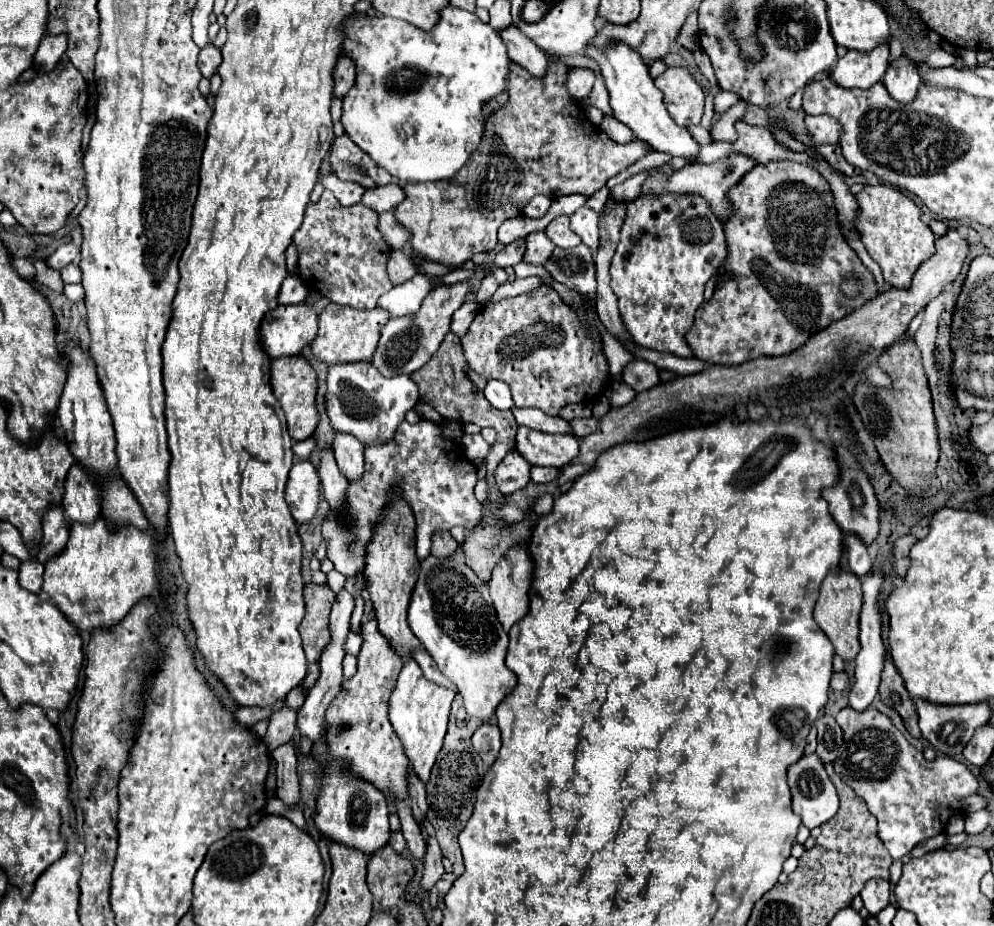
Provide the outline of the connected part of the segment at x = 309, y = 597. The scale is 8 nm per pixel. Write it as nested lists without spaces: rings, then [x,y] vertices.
[[[308,583],[304,589],[304,601],[306,601],[306,617],[300,625],[300,635],[304,641],[304,653],[308,657],[308,663],[316,663],[320,659],[320,651],[330,641],[328,617],[334,603],[334,593],[326,585],[320,587]]]

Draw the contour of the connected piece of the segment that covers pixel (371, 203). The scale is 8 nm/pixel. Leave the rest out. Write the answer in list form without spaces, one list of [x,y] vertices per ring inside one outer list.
[[[388,183],[384,187],[374,187],[374,189],[368,189],[364,193],[364,199],[362,203],[366,207],[370,207],[372,211],[376,213],[384,213],[384,211],[392,211],[396,209],[402,201],[404,201],[404,189],[398,185],[398,183]]]

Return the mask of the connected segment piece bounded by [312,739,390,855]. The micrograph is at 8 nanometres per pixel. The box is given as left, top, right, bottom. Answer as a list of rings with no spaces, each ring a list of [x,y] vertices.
[[[324,739],[314,743],[312,755],[322,767],[322,791],[318,797],[318,811],[314,819],[318,831],[334,843],[364,851],[364,855],[374,855],[374,851],[388,845],[390,827],[388,827],[388,803],[384,795],[370,783],[354,779],[338,761],[330,759],[326,755]]]

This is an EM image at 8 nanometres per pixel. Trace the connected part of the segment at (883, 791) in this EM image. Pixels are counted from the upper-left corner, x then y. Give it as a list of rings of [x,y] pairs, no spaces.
[[[872,705],[860,713],[844,707],[836,721],[844,731],[844,743],[834,761],[834,771],[866,801],[870,813],[878,819],[878,835],[892,859],[902,859],[916,845],[940,835],[950,817],[962,811],[962,799],[978,793],[978,779],[964,763],[946,755],[926,761],[892,721]]]

